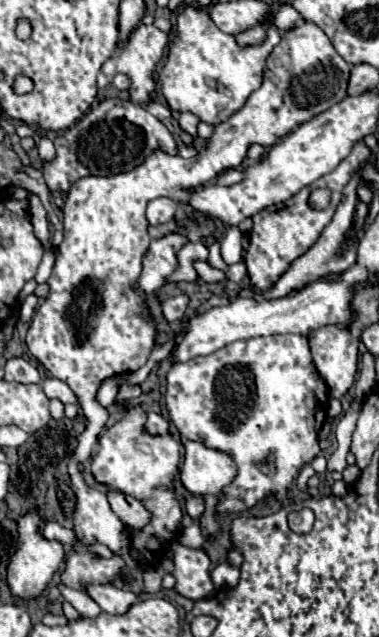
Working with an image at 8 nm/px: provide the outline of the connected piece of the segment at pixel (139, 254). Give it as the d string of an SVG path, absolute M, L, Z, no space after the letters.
M300 22L296 28L282 34L280 44L268 56L262 86L250 94L244 108L240 108L236 114L232 114L228 122L222 122L214 128L210 142L196 156L186 160L182 156L170 156L162 150L154 150L154 152L150 152L150 156L146 156L146 160L138 168L134 168L130 172L122 172L116 176L86 176L86 178L80 178L78 182L74 182L74 188L70 188L66 204L62 208L62 212L64 212L64 240L58 246L54 270L52 270L52 276L48 278L50 294L32 316L32 322L30 322L30 328L26 334L26 344L28 344L30 354L34 358L38 358L54 378L66 382L72 388L72 392L78 396L80 408L88 420L86 430L78 438L78 448L74 450L70 464L68 464L72 490L76 494L74 530L76 530L76 536L80 542L84 542L84 544L100 542L100 544L106 544L108 548L124 548L130 544L130 534L126 530L126 526L122 524L122 520L112 512L106 494L102 490L94 490L94 488L88 488L84 484L80 470L78 470L78 464L82 460L90 460L94 446L98 444L98 436L104 430L106 420L108 420L108 410L104 406L100 406L96 400L96 392L98 392L100 384L106 378L120 376L120 374L134 372L134 370L142 368L146 364L150 352L156 346L158 326L156 326L156 322L148 310L146 298L136 288L138 276L142 274L142 258L144 258L152 240L147 232L148 221L144 218L148 202L156 200L160 196L166 196L166 198L174 200L176 204L186 204L190 200L192 188L200 188L204 184L210 184L224 170L240 166L252 144L260 144L266 148L274 146L280 138L290 134L296 126L312 120L314 116L322 114L330 106L338 104L338 100L342 100L346 96L348 76L350 76L350 64L334 50L328 36L316 24Z

